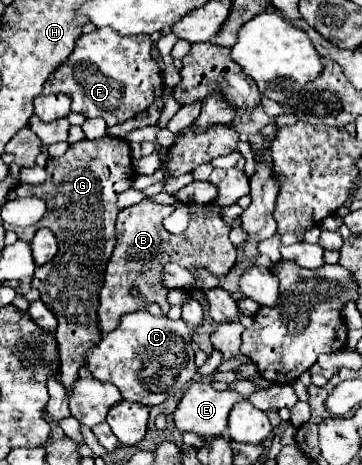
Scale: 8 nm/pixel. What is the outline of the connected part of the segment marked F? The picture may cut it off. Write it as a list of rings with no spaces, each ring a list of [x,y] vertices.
[[[100,28],[94,30],[90,34],[84,34],[78,38],[74,52],[70,54],[68,62],[64,62],[44,84],[44,94],[54,94],[54,92],[62,92],[68,94],[74,100],[74,112],[80,112],[84,118],[104,118],[108,122],[108,126],[116,126],[122,124],[130,118],[134,118],[136,114],[140,114],[142,110],[146,110],[156,96],[162,94],[162,74],[158,64],[152,60],[150,56],[150,38],[146,34],[138,34],[138,36],[120,36],[114,34],[112,28]]]

